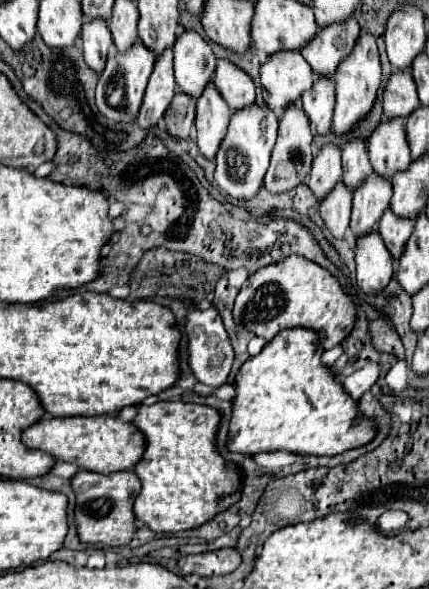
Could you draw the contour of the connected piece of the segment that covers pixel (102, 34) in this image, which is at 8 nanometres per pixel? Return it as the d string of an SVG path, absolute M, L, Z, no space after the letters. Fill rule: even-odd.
M93 20L93 22L83 24L83 32L81 32L83 58L85 58L87 66L91 66L91 70L95 70L97 74L101 74L101 70L107 62L111 44L113 44L111 32L107 30L105 22Z

